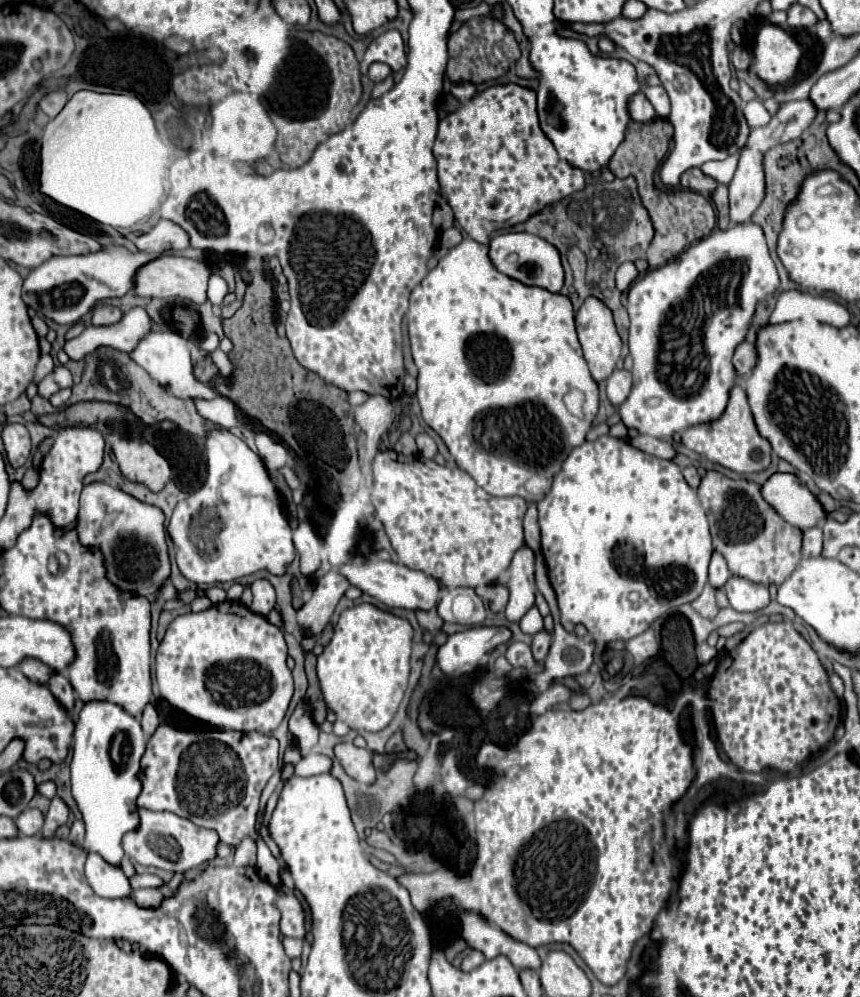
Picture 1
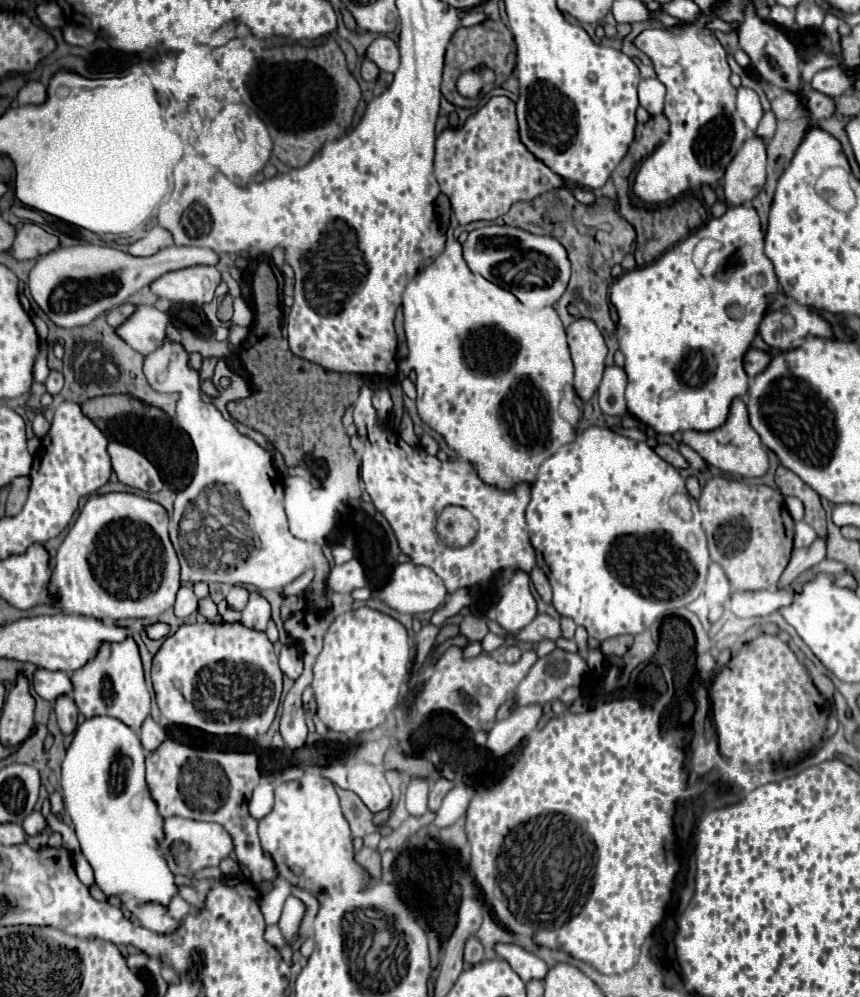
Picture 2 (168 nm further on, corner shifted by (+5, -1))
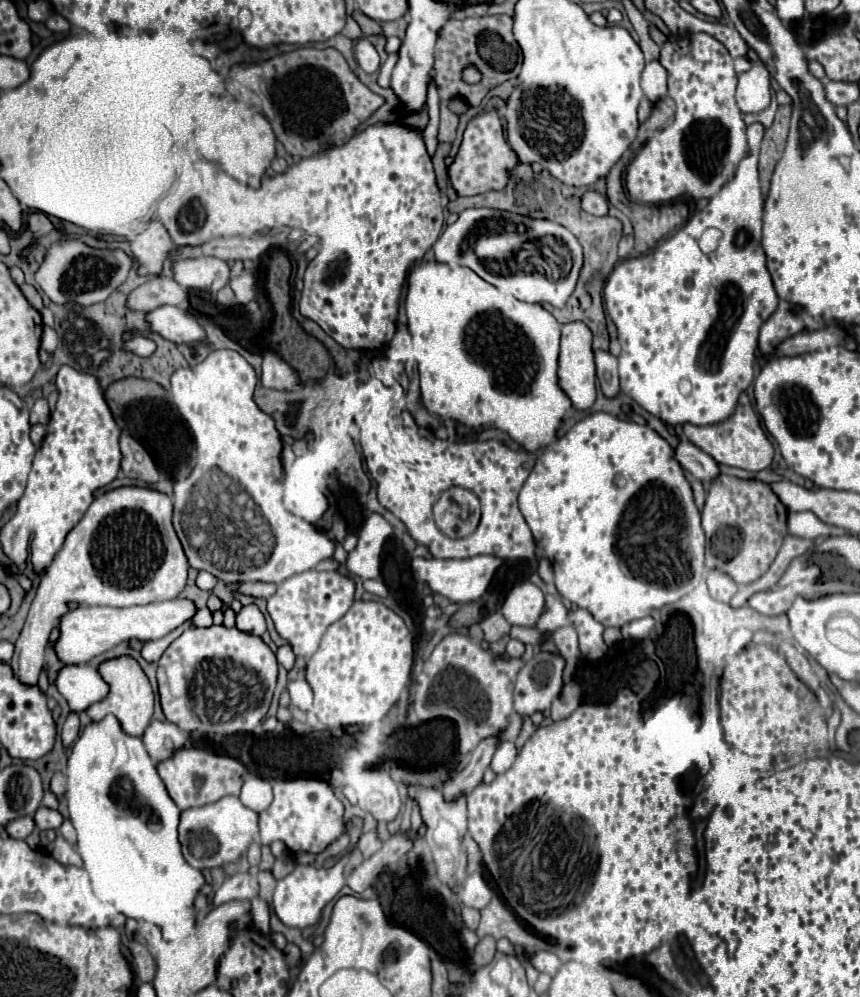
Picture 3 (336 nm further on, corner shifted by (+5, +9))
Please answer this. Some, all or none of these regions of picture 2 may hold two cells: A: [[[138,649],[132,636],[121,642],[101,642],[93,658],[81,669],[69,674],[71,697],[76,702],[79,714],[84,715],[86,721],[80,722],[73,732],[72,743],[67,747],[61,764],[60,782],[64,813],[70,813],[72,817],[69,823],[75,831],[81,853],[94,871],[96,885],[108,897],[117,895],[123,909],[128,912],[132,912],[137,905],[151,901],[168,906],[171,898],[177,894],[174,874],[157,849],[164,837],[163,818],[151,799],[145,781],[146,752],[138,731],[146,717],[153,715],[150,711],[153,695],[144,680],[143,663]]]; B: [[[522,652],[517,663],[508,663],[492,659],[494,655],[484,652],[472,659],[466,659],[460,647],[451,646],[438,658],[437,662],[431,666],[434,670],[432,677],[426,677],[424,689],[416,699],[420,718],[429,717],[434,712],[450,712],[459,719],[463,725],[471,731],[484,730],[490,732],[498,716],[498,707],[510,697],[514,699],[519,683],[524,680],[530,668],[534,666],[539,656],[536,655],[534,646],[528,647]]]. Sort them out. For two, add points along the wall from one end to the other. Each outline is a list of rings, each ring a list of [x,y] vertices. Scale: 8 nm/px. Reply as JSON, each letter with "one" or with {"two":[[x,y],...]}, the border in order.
{"A":{"two":[[85,719],[106,714],[119,718],[137,731]]},"B":"one"}

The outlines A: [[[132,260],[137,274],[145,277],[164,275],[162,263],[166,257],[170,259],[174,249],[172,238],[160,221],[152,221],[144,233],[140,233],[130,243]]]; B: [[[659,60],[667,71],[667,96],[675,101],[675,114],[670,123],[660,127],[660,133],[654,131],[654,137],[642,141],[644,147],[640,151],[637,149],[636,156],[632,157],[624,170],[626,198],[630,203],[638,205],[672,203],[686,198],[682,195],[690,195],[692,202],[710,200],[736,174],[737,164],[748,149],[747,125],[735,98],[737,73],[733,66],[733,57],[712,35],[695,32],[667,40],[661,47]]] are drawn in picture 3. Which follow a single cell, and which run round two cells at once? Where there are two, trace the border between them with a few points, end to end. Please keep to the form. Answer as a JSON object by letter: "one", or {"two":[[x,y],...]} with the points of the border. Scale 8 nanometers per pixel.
{"A":"one","B":"one"}

